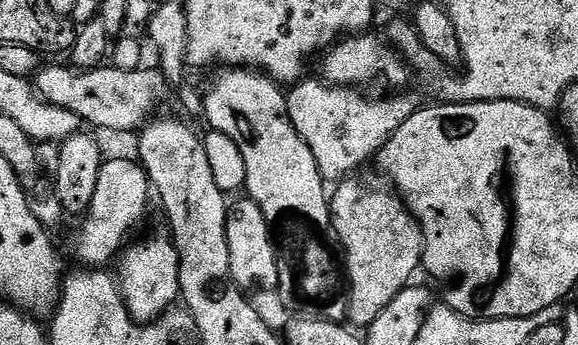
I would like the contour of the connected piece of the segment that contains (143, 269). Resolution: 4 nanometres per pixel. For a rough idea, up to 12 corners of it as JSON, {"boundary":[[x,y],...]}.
{"boundary":[[174,241],[122,251],[117,281],[132,318],[146,324],[180,297]]}

